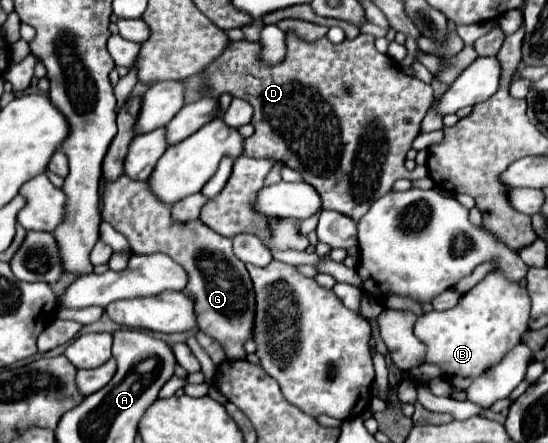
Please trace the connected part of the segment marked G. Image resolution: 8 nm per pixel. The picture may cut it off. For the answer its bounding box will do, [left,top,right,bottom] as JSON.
[103,175,255,359]

